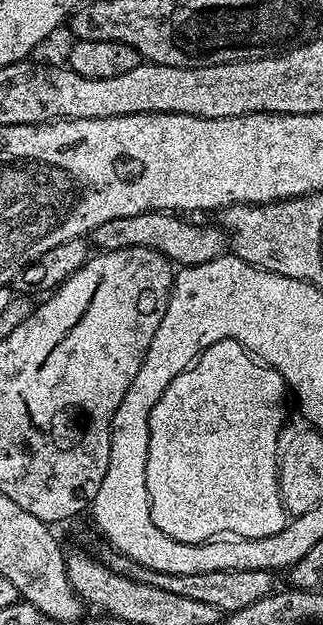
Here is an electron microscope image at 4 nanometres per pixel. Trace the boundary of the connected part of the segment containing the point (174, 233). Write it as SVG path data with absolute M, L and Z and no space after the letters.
M144 212L126 218L115 218L93 228L89 234L90 243L98 251L127 248L149 248L163 253L172 263L182 267L201 265L226 255L227 244L221 241L222 233L216 225L193 225L172 213Z

